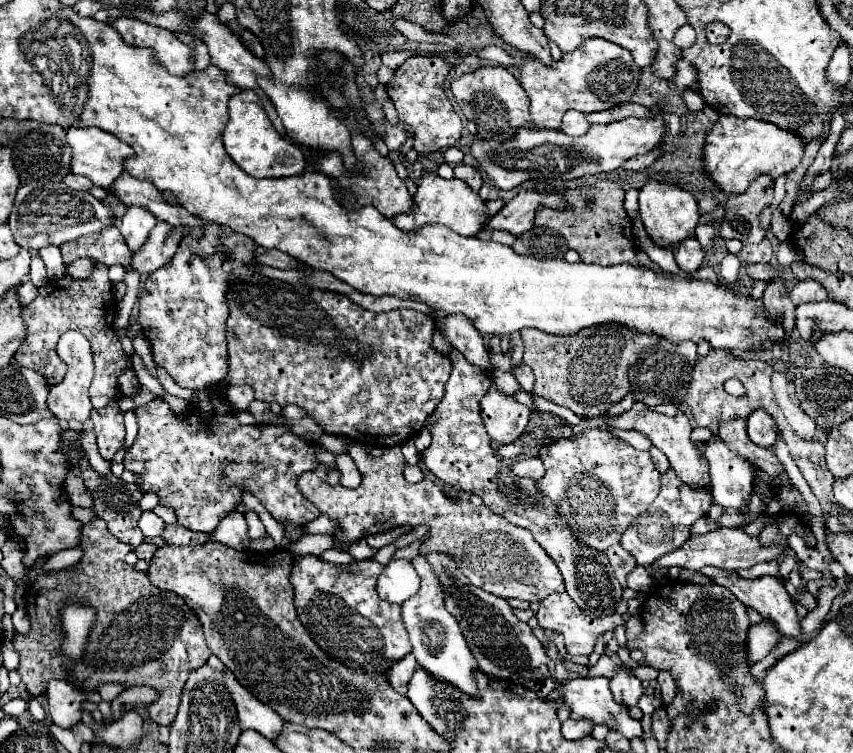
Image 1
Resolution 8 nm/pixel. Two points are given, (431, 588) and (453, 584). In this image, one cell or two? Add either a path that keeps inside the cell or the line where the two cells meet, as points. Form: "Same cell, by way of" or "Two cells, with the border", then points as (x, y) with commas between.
Two cells, with the border (426, 556), (435, 575), (440, 579), (443, 586), (445, 607), (459, 622), (459, 627), (462, 629), (463, 635), (477, 660)

